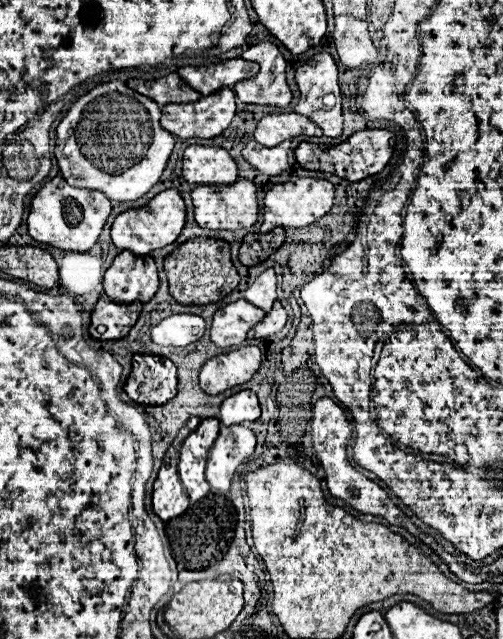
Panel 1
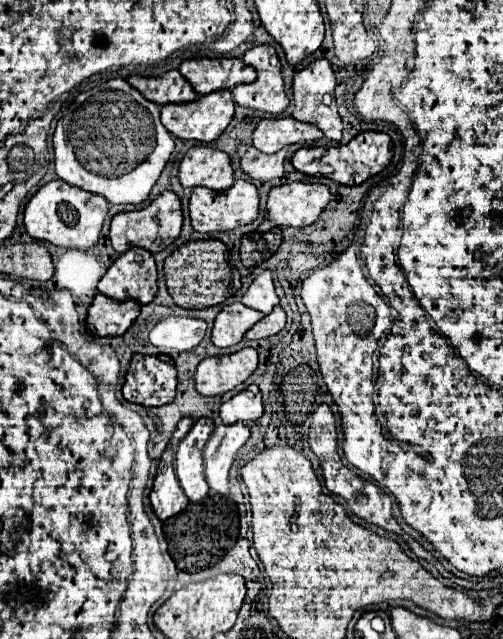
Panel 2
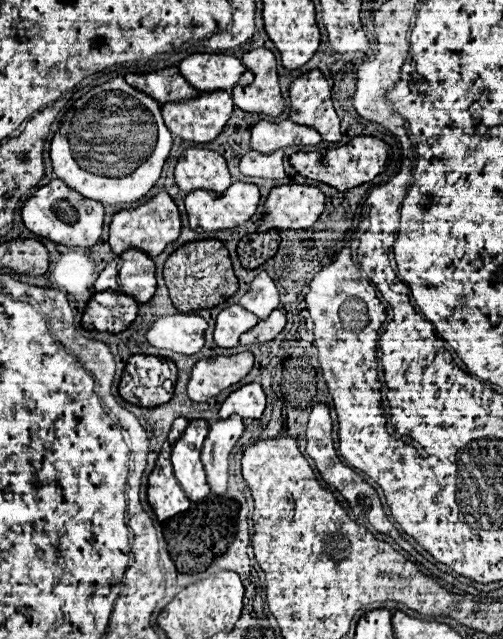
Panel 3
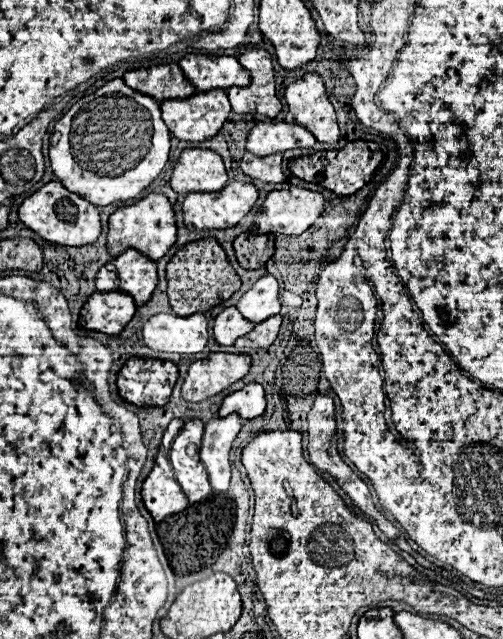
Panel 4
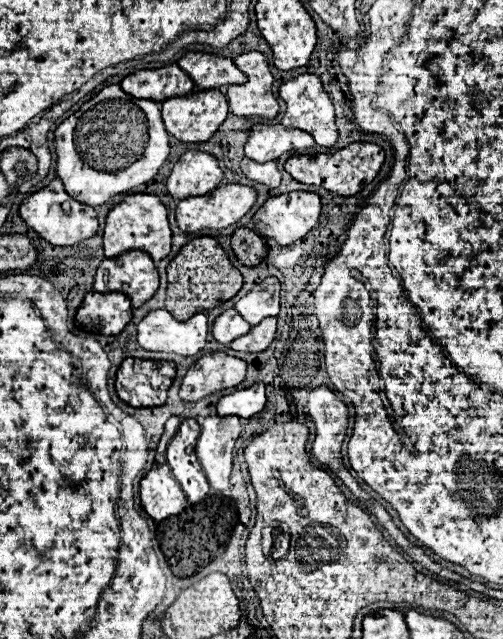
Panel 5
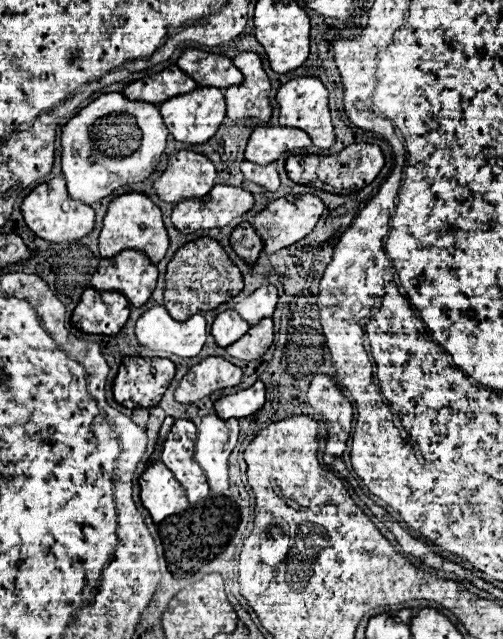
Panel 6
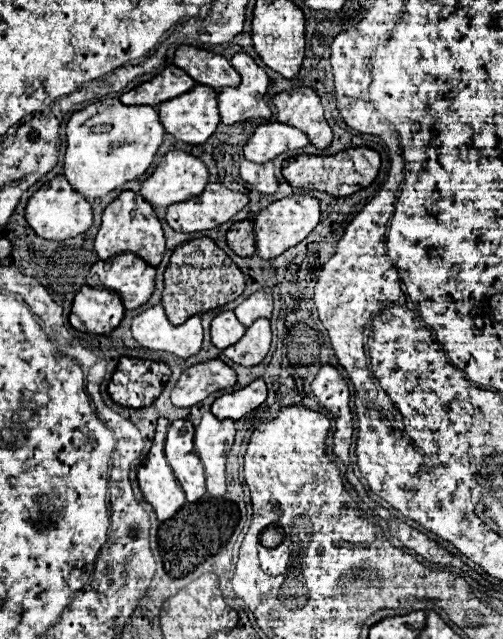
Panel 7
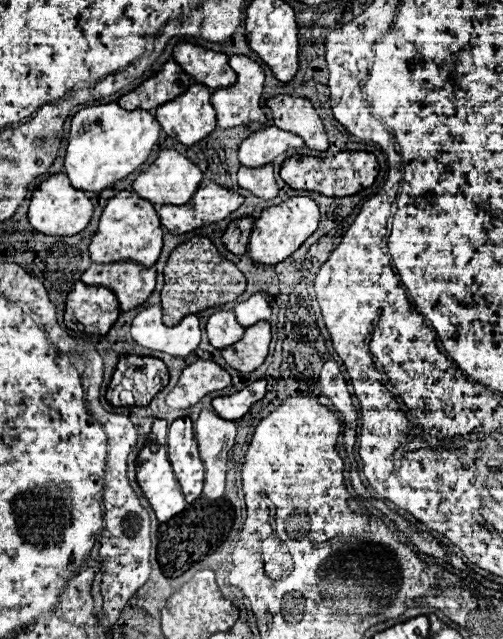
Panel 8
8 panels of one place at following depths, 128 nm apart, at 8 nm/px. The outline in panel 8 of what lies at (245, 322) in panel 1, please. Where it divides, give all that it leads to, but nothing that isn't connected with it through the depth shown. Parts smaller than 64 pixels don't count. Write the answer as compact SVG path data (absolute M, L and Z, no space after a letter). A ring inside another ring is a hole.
M216 312L208 318L208 324L206 324L206 334L208 334L208 340L214 348L222 350L222 348L228 348L228 344L234 344L242 338L246 328L242 328L238 322L236 322L236 316L234 312Z

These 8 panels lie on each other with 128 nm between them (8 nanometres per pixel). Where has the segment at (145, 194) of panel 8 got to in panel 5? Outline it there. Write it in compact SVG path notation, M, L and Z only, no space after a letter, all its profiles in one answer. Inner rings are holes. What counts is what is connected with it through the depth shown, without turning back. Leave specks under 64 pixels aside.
M198 150L184 152L172 168L166 180L168 194L174 200L184 200L190 196L204 196L222 182L222 170L214 156Z

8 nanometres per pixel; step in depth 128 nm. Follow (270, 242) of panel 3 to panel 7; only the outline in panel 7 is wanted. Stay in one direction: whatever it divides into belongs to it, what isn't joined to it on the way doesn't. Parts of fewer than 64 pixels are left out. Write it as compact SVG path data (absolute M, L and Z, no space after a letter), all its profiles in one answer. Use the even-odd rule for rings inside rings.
M242 220L242 222L232 224L232 228L226 234L226 242L238 256L252 256L254 250L256 250L252 222L250 220Z

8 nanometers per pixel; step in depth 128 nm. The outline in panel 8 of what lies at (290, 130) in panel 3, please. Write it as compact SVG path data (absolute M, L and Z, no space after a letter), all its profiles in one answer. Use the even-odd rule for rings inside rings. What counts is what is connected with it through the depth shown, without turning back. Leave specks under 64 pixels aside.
M270 126L250 134L240 144L238 160L246 168L262 168L270 164L276 156L300 146L304 146L304 140L300 136L294 136L292 132L282 132L280 128Z

